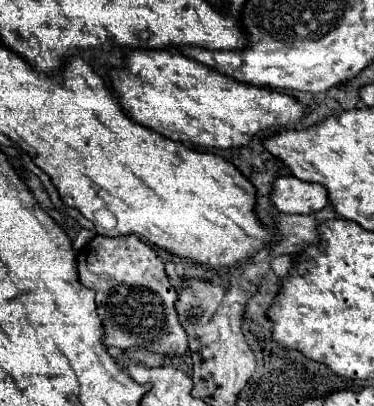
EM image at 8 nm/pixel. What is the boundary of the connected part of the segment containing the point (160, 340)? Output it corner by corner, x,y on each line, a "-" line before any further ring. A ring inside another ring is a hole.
97,234
77,256
79,280
97,292
97,314
105,324
105,346
147,348
165,356
187,350
185,332
175,312
175,288
171,286
163,260
135,234
101,236

